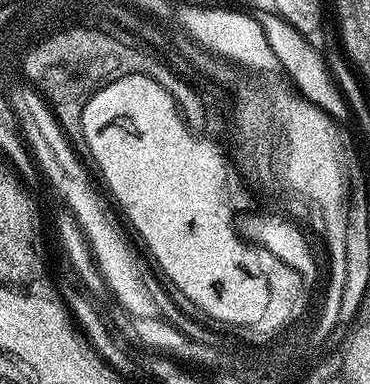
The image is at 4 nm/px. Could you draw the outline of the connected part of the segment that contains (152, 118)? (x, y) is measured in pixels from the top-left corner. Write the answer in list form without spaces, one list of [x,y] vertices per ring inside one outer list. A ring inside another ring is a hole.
[[[126,75],[125,78],[116,79],[113,82],[101,85],[89,97],[84,111],[82,112],[81,124],[85,130],[86,142],[90,146],[92,153],[91,161],[104,173],[104,182],[112,189],[114,197],[120,201],[120,206],[124,209],[126,217],[132,221],[134,229],[140,233],[142,241],[148,245],[150,253],[156,257],[158,265],[164,269],[164,274],[205,314],[208,318],[213,318],[216,322],[225,322],[231,328],[238,328],[242,322],[252,322],[252,319],[260,318],[266,306],[266,278],[264,278],[264,262],[270,262],[269,253],[262,254],[264,248],[256,245],[249,245],[236,234],[233,227],[228,224],[228,210],[225,209],[225,199],[229,195],[221,191],[224,170],[221,170],[221,160],[217,157],[216,150],[211,146],[201,146],[200,142],[193,142],[188,138],[179,122],[176,122],[172,107],[176,105],[177,99],[168,95],[168,90],[159,81],[147,78],[144,75]],[[252,290],[264,290],[264,298],[252,298]]]

